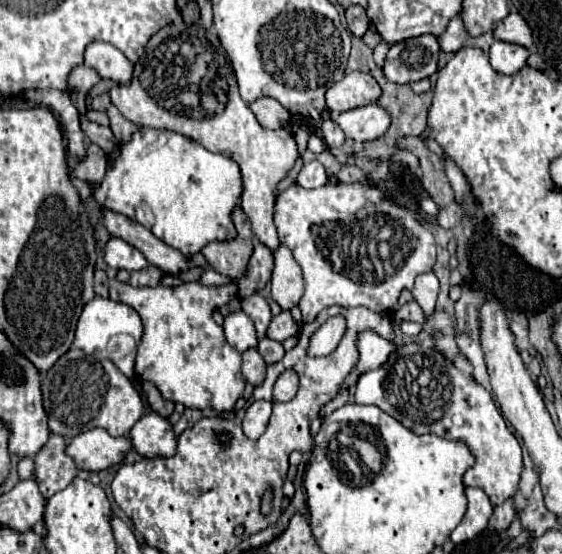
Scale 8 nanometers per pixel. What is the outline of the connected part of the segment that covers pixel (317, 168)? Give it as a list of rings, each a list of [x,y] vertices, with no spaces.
[[[316,159],[310,161],[310,163],[304,163],[298,177],[296,177],[296,183],[300,187],[306,187],[306,189],[322,187],[322,185],[326,185],[326,181],[328,181],[328,175],[326,175],[322,163],[316,161]]]

